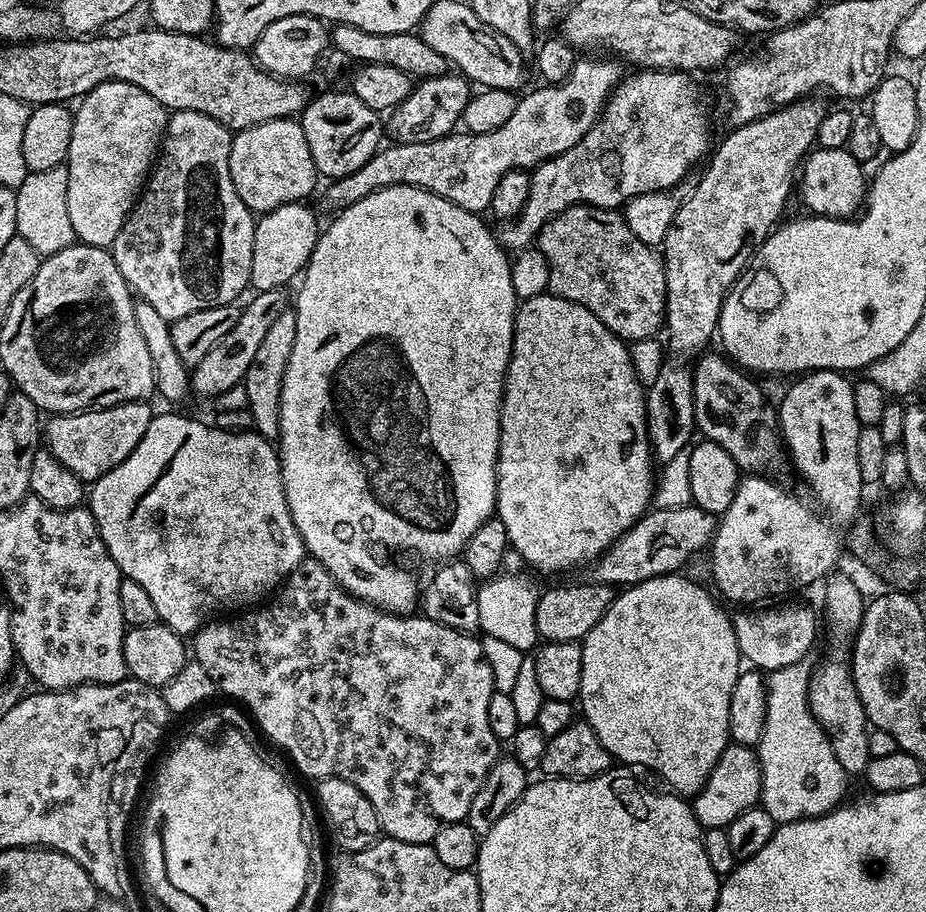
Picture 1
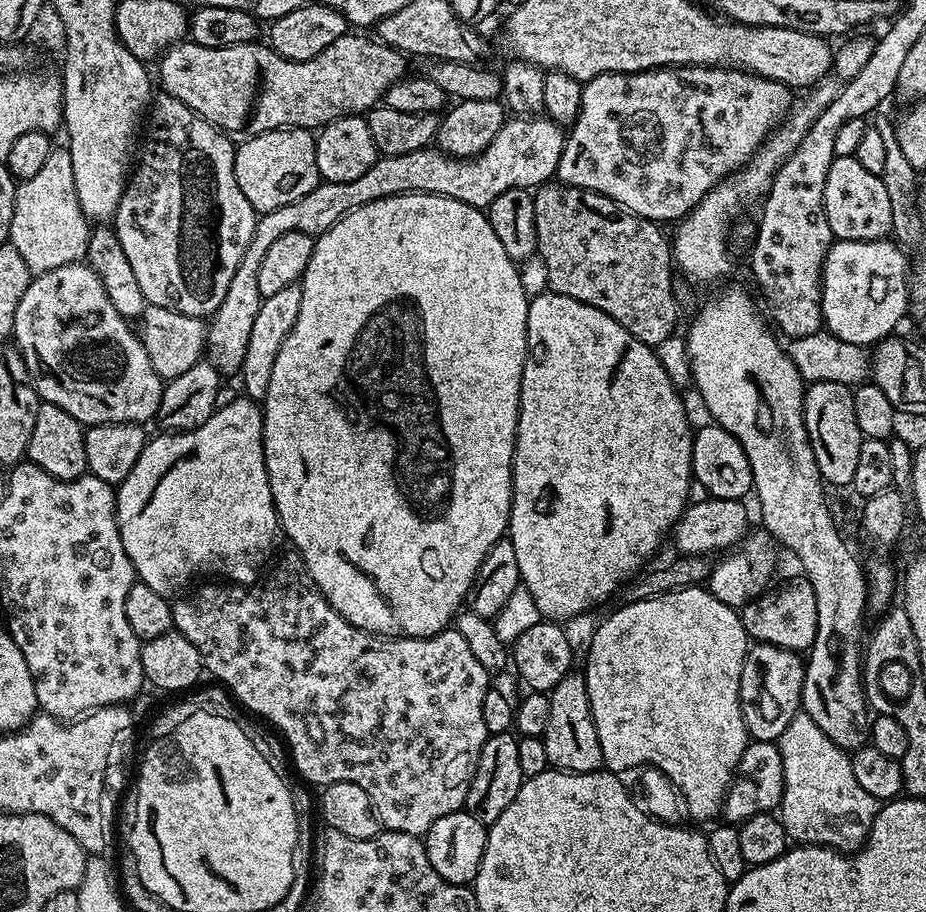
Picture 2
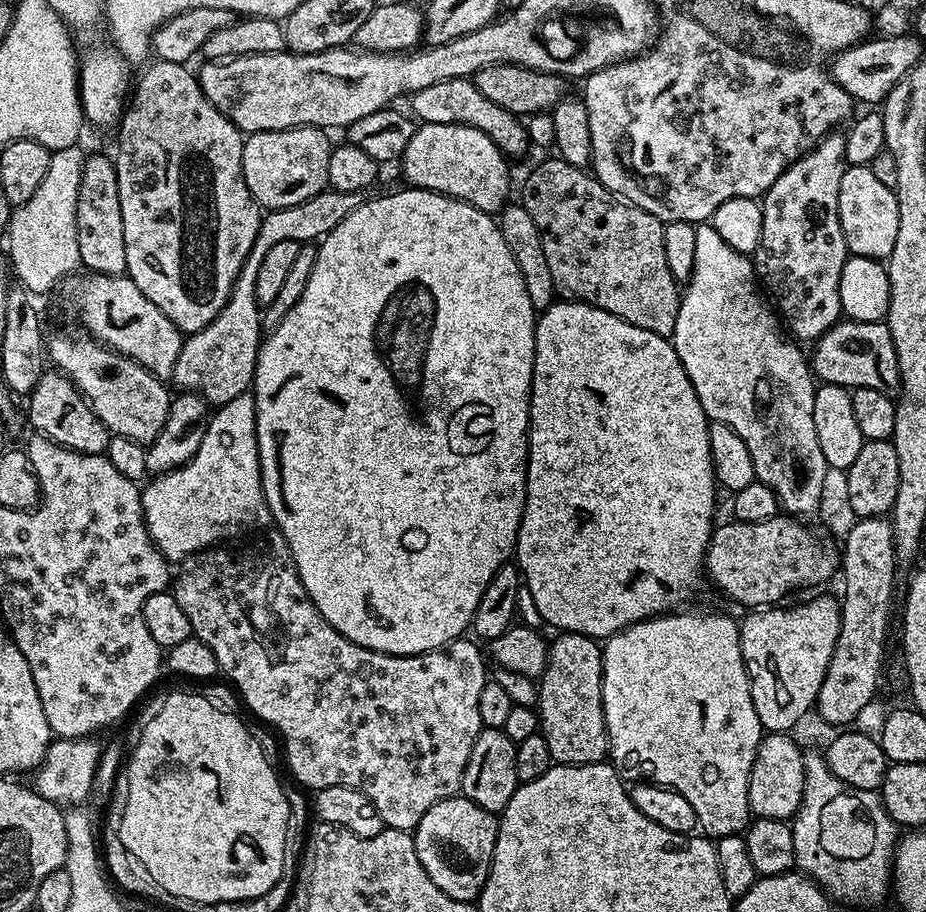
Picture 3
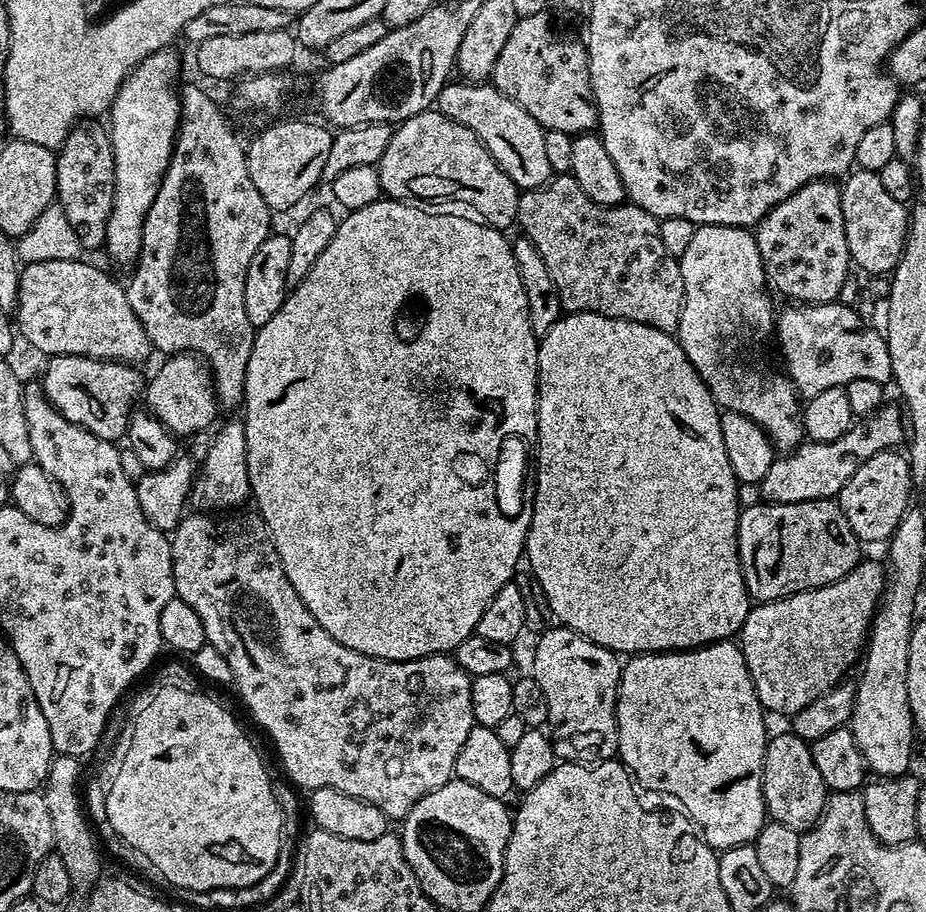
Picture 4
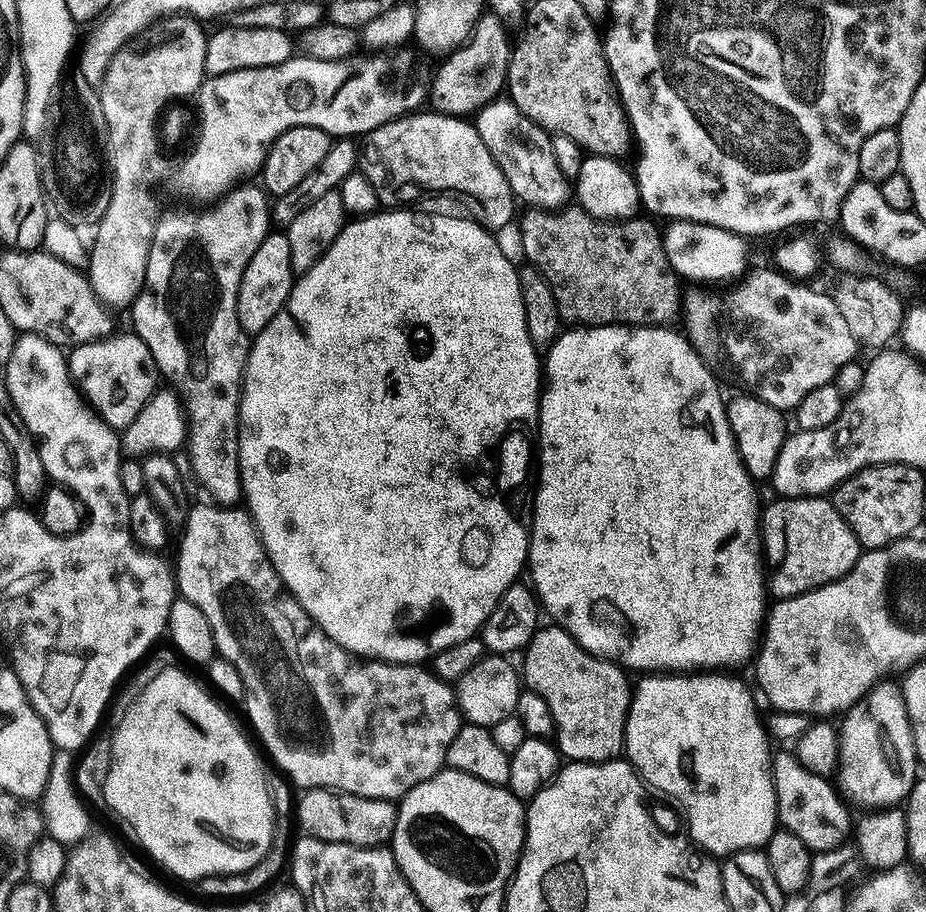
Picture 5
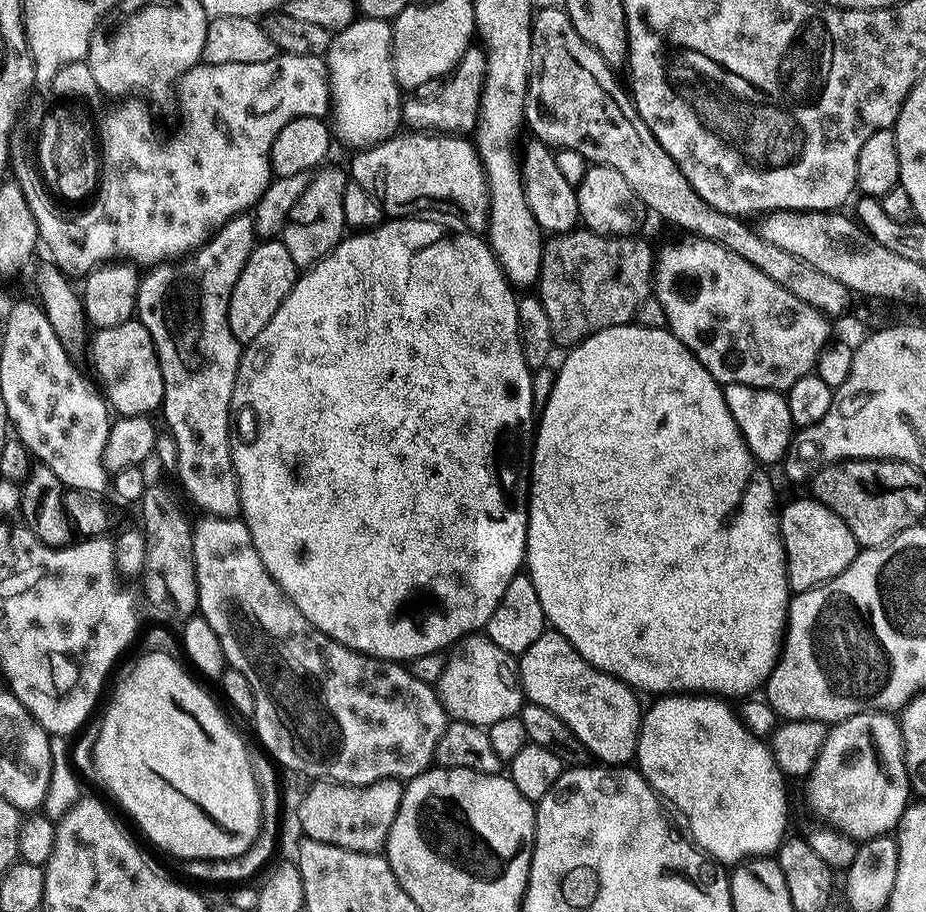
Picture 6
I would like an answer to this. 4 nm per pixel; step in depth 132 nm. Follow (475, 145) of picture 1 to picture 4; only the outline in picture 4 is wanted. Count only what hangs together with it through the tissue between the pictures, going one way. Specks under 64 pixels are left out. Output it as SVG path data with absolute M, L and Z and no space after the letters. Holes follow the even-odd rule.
M172 354L165 360L168 361L147 381L147 411L177 438L192 436L210 427L218 413L218 405L212 378L204 361L195 354Z

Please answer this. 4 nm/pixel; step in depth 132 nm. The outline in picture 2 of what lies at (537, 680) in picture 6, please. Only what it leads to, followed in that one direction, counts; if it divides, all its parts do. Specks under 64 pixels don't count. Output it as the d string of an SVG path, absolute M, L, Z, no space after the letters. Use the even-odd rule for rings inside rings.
M579 671L569 672L550 693L550 722L543 734L546 758L553 769L562 772L598 772L604 759L602 746L598 742L598 730L590 710L590 694Z

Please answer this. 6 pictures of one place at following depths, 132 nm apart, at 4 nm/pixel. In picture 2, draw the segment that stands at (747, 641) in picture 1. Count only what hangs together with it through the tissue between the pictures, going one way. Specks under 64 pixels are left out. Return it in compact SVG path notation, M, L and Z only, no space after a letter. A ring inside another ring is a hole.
M805 576L792 578L780 588L771 589L741 609L743 628L757 643L804 652L811 648L817 634L818 612L814 588Z

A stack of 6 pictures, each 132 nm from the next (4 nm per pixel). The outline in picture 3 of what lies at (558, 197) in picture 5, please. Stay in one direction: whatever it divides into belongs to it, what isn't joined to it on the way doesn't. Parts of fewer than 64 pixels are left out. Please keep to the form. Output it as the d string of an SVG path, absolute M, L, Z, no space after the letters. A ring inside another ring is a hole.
M450 78L450 82L434 82L434 86L426 86L426 90L418 90L411 93L412 100L411 115L417 121L426 124L465 124L474 126L498 146L505 157L524 156L530 152L528 143L528 129L525 121L515 116L510 110L502 110L502 106L490 102L478 90L475 79L472 78Z

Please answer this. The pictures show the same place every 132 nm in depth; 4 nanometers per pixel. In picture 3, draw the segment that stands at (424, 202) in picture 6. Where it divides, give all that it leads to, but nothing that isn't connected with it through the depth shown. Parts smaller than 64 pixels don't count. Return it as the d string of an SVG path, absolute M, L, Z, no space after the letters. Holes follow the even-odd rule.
M421 123L416 133L406 142L398 167L404 171L409 185L425 188L443 196L466 202L489 214L499 213L509 203L508 164L503 152L474 126L465 124Z

